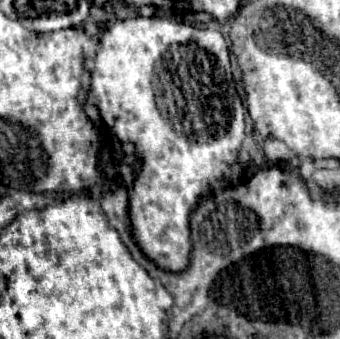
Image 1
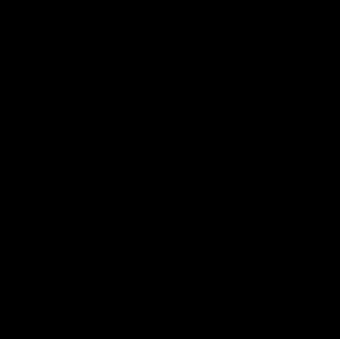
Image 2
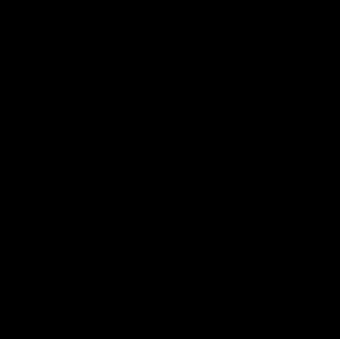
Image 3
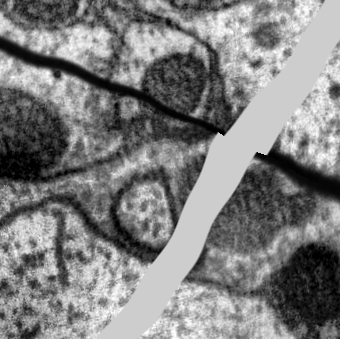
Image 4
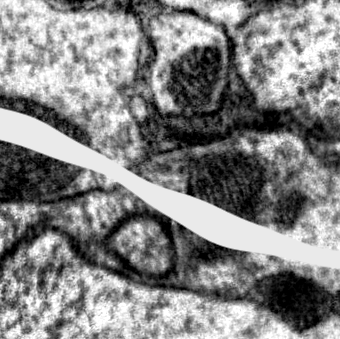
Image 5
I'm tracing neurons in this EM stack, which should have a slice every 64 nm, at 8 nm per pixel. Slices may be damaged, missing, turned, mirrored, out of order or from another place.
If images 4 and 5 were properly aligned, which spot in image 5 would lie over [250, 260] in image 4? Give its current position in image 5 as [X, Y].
[223, 276]

